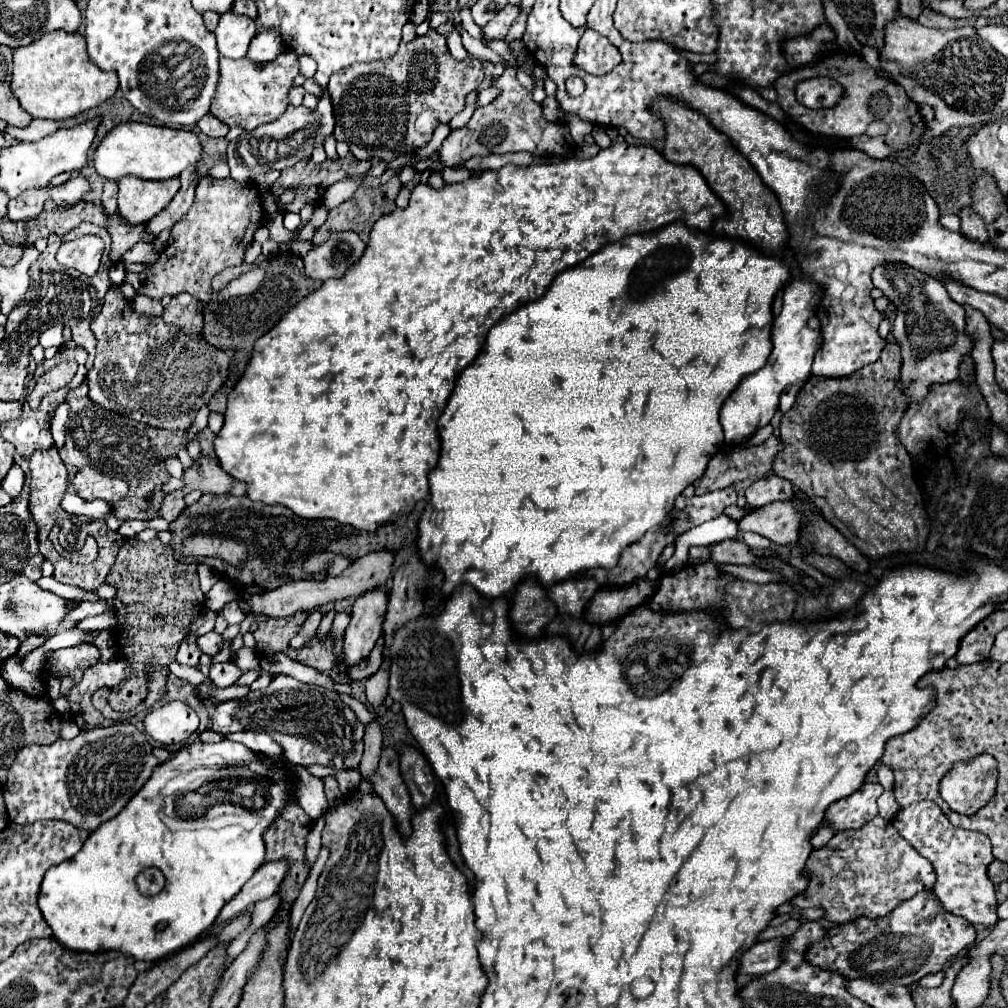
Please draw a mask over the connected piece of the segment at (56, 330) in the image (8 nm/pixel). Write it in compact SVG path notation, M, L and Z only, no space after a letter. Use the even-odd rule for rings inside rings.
M51 325L39 335L41 347L61 347L63 345L63 325Z

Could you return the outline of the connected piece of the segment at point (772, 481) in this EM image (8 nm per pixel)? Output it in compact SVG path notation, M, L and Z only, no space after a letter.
M777 475L757 479L745 489L747 503L753 507L763 507L773 501L787 501L793 497L793 485L787 479L781 479Z

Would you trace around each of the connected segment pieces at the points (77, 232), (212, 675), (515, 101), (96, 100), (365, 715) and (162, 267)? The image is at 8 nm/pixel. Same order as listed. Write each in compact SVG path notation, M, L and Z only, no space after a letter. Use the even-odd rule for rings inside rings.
M81 223L77 229L73 229L71 233L67 233L65 237L83 237L83 235L97 235L99 237L99 225L91 225L91 223Z
M227 661L227 663L215 663L209 669L209 679L217 687L231 687L231 685L237 683L237 679L241 675L243 675L243 671L235 663L231 663L231 661Z
M509 67L501 79L493 81L493 87L501 89L501 95L485 107L479 107L465 127L453 129L451 135L439 147L439 161L443 167L461 167L471 157L503 155L515 151L529 151L535 155L569 155L573 151L573 141L569 139L569 129L559 123L543 119L541 105L533 101L531 91L525 89L517 77L517 69Z
M53 31L27 47L17 47L13 53L11 91L17 95L21 107L33 117L69 119L101 105L113 97L117 89L117 75L95 67L87 55L85 37L81 33Z
M339 693L338 695L345 704L351 707L359 721L361 721L364 725L369 724L369 722L374 719L374 715L369 712L366 706L354 699L351 695L345 693Z
M203 177L197 185L193 207L173 227L171 235L175 237L175 243L161 253L155 265L143 273L129 273L125 281L129 281L139 295L149 295L153 299L161 299L163 295L173 297L183 291L191 293L203 303L217 299L217 293L211 289L211 281L223 269L243 263L251 215L257 215L257 227L263 225L263 209L257 187L253 189L251 183L239 183L231 177Z

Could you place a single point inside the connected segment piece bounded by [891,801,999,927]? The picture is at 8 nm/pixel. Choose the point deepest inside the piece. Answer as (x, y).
(960, 858)

